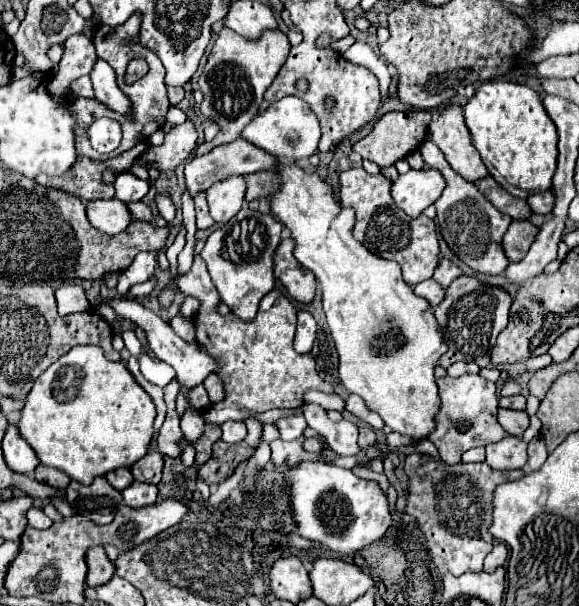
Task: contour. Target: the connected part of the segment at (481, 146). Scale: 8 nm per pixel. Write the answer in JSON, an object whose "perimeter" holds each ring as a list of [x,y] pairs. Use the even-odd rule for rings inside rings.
{"perimeter":[[[510,81],[482,83],[476,95],[466,103],[464,117],[484,165],[510,195],[526,199],[552,187],[558,159],[558,135],[536,91]]]}

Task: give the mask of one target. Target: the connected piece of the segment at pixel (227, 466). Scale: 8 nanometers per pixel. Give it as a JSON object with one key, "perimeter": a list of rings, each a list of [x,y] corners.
{"perimeter":[[[222,439],[216,441],[212,445],[212,457],[202,465],[198,467],[196,471],[196,479],[198,481],[204,481],[208,485],[218,485],[222,481],[226,481],[234,469],[250,459],[254,455],[254,449],[252,447],[242,447],[242,445],[228,445],[224,443]]]}

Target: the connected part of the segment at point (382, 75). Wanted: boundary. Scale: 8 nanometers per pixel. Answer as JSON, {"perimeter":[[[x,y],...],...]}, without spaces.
{"perimeter":[[[356,41],[356,43],[344,53],[344,59],[350,61],[350,63],[354,63],[354,65],[364,65],[364,67],[368,67],[372,73],[376,73],[376,77],[380,79],[381,104],[385,103],[390,87],[390,73],[388,73],[386,63],[372,51],[372,47],[366,45],[366,43],[358,43],[358,41]]]}

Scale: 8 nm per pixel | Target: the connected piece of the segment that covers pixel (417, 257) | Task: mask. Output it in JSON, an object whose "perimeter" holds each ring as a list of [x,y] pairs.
{"perimeter":[[[354,167],[340,173],[340,205],[350,205],[356,211],[356,225],[352,235],[360,241],[370,253],[382,259],[394,259],[402,267],[404,281],[408,285],[416,285],[424,279],[430,279],[438,265],[438,237],[434,221],[424,213],[418,217],[408,217],[398,209],[394,199],[390,197],[392,181],[380,175],[370,175],[364,167]]]}

